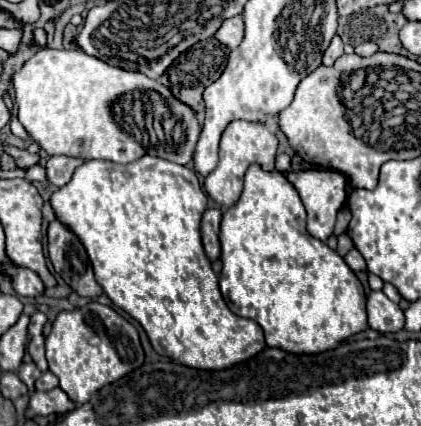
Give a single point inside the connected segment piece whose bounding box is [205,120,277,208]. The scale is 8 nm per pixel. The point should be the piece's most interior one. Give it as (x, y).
(243, 143)

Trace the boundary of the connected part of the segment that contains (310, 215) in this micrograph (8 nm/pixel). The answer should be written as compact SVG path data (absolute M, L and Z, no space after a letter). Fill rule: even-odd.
M301 170L301 172L289 172L287 178L297 188L299 196L303 200L303 206L307 210L307 230L309 230L309 234L315 236L317 240L325 242L333 234L335 216L337 216L339 208L347 200L347 180L345 180L345 176L339 174L339 172L333 172L333 170Z

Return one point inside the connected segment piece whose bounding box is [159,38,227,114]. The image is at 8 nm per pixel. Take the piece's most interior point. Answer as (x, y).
(204, 62)

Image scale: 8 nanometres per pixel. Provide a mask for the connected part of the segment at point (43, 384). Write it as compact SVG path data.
M43 372L43 376L35 382L35 390L53 390L59 384L57 376L51 372Z

